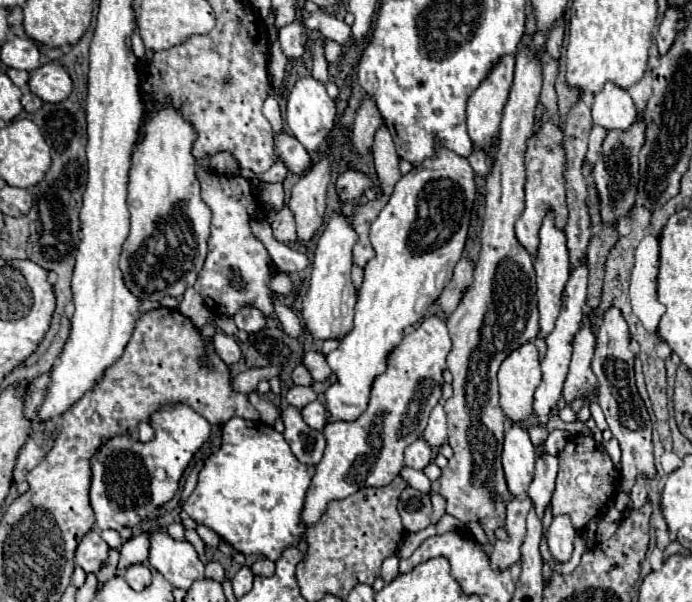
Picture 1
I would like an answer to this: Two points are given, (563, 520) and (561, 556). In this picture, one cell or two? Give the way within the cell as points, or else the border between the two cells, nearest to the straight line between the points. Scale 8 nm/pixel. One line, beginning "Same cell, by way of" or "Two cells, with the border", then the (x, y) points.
Same cell, by way of (563, 555)

